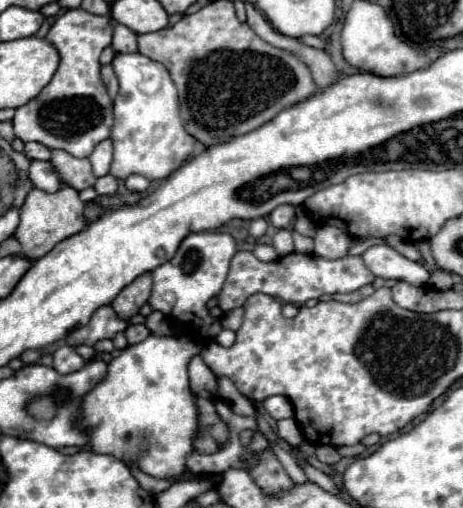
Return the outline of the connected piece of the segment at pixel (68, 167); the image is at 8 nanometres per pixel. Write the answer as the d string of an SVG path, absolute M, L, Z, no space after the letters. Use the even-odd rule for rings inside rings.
M52 149L50 163L56 167L56 175L60 175L60 179L64 179L64 183L74 187L76 191L82 191L96 183L96 177L92 173L92 165L88 159L78 159L74 155L68 155L66 151Z

